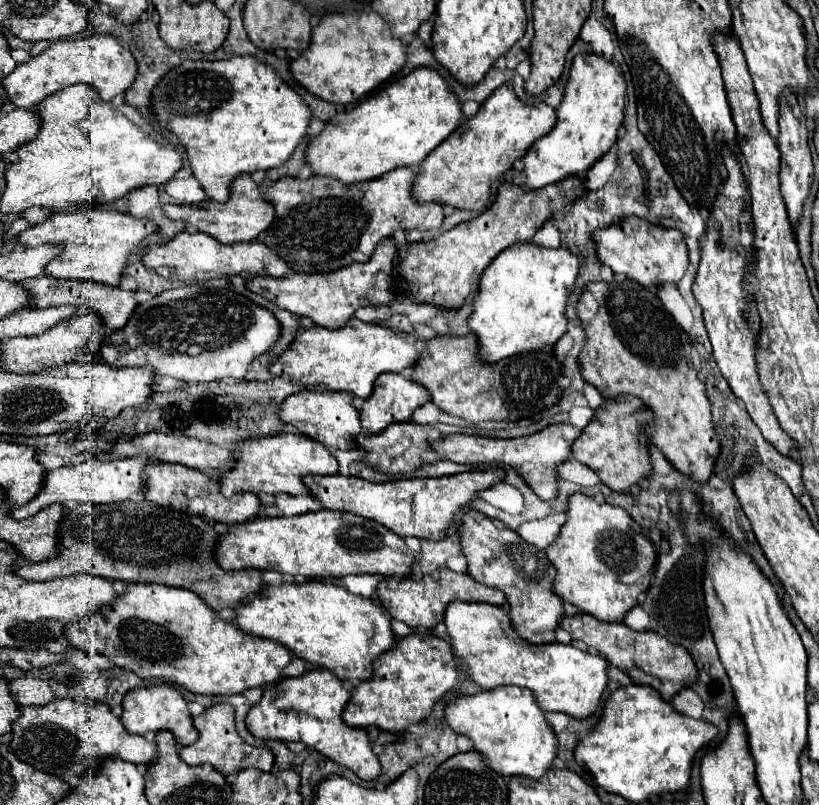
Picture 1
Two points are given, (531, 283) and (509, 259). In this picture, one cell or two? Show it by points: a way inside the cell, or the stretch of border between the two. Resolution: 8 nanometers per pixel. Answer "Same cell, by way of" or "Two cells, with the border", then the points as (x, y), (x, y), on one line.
Same cell, by way of (518, 274)

